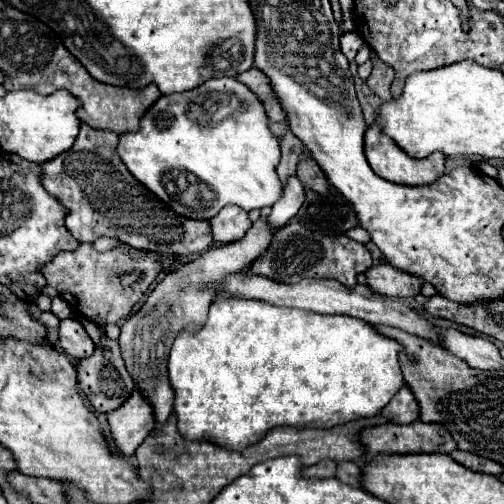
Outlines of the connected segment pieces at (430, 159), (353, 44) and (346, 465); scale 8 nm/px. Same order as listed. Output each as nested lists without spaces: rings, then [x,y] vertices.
[[[378,124],[368,126],[366,136],[364,136],[364,152],[366,152],[370,168],[384,180],[390,180],[396,184],[422,186],[422,184],[430,184],[438,180],[444,174],[444,154],[442,152],[432,152],[426,158],[412,158],[402,148],[398,148],[398,144],[392,138],[388,138]]]
[[[354,30],[354,32],[342,34],[342,38],[340,38],[340,46],[342,46],[342,54],[352,62],[354,56],[356,56],[356,52],[364,46],[364,38],[360,36],[358,30]]]
[[[340,462],[336,470],[336,478],[344,484],[360,486],[360,466],[354,462]]]

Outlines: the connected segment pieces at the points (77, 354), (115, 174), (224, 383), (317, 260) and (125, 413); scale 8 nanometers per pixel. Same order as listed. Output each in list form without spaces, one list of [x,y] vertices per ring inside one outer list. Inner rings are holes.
[[[74,318],[60,322],[60,344],[62,344],[64,352],[76,360],[92,356],[92,352],[94,352],[92,338],[86,334],[84,326]]]
[[[80,126],[74,146],[58,158],[42,164],[42,184],[66,208],[66,228],[78,242],[94,242],[100,236],[116,238],[146,252],[170,252],[192,258],[212,244],[210,222],[178,216],[148,188],[144,188],[124,166],[116,152],[118,134]]]
[[[218,296],[208,314],[208,322],[200,328],[186,328],[174,342],[170,358],[168,358],[168,374],[170,374],[170,384],[176,392],[174,400],[174,412],[178,414],[178,430],[182,436],[188,436],[188,440],[194,438],[212,438],[216,444],[224,444],[228,448],[246,448],[248,444],[256,444],[262,440],[272,428],[276,426],[310,426],[310,428],[332,428],[338,424],[346,424],[358,418],[370,418],[378,414],[390,398],[404,386],[404,376],[400,370],[400,352],[402,344],[396,340],[376,332],[376,328],[364,320],[358,318],[346,318],[346,316],[324,316],[316,314],[310,310],[300,310],[300,308],[282,308],[282,306],[272,306],[264,300],[246,300],[246,298],[236,298],[236,296]]]
[[[290,222],[282,226],[276,236],[272,238],[270,246],[266,248],[264,254],[260,254],[248,274],[260,274],[268,276],[270,280],[284,282],[284,284],[296,284],[302,278],[328,278],[328,280],[338,280],[344,286],[352,288],[356,284],[358,274],[368,270],[372,266],[370,252],[364,244],[348,238],[348,236],[324,236],[320,232],[310,232],[304,230],[304,224],[300,222]]]
[[[136,388],[120,408],[108,412],[108,424],[118,450],[132,456],[156,426],[152,404]]]

